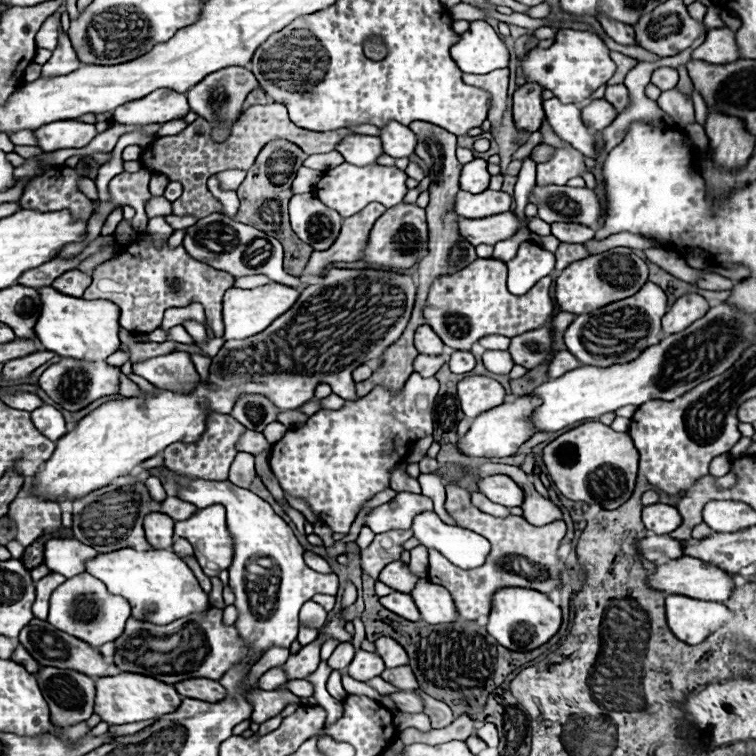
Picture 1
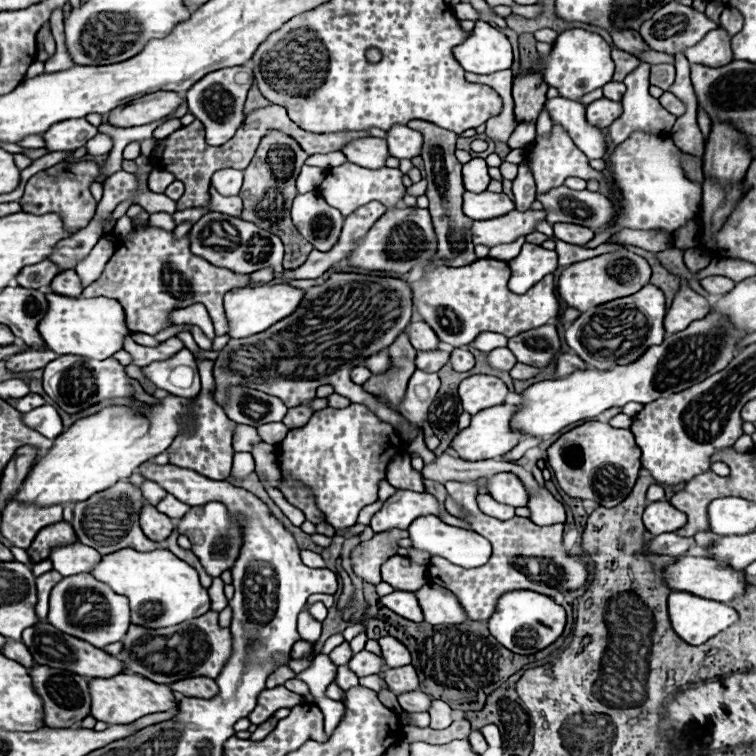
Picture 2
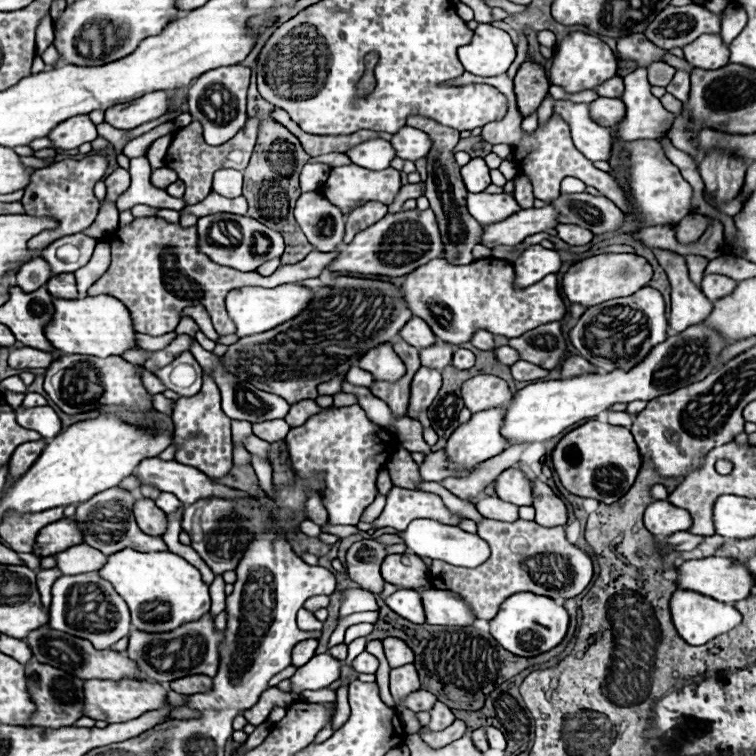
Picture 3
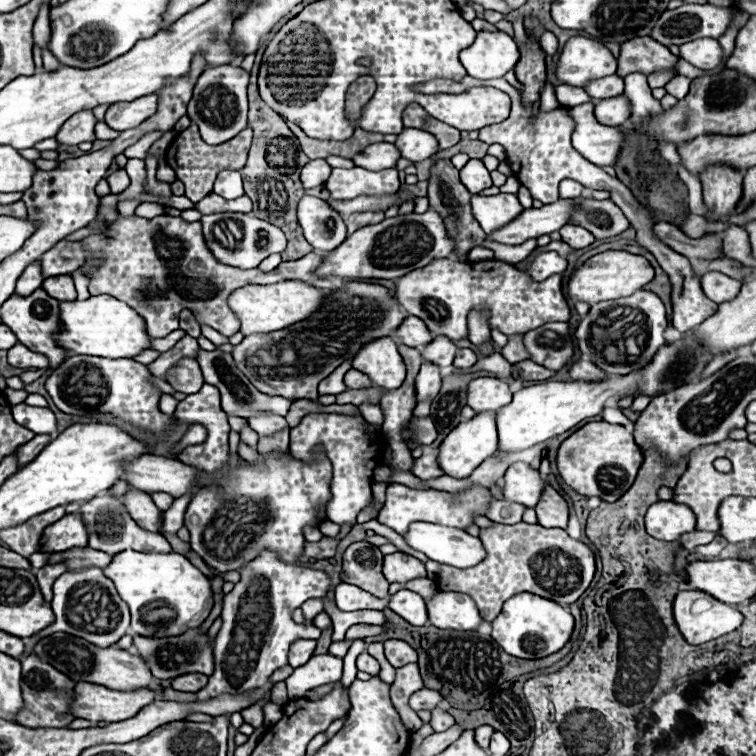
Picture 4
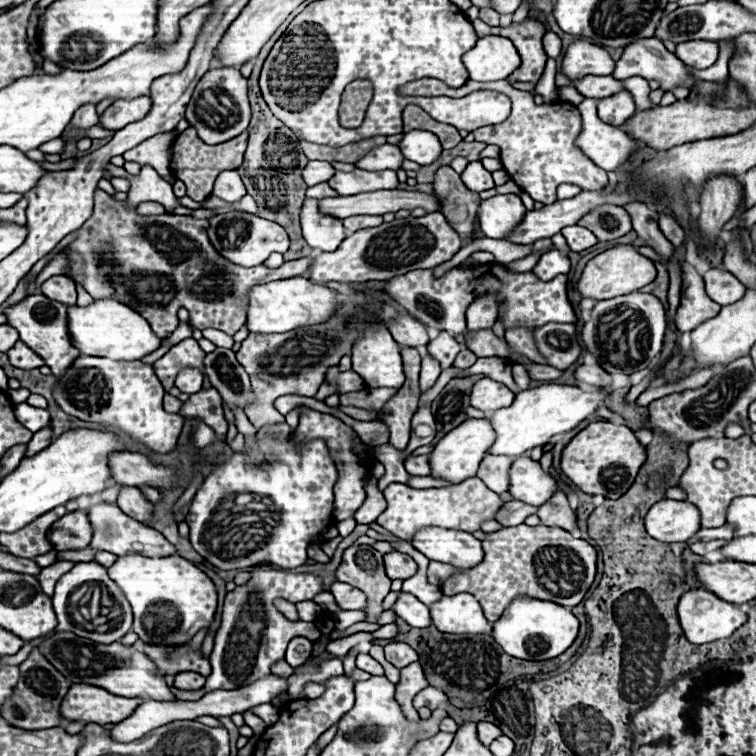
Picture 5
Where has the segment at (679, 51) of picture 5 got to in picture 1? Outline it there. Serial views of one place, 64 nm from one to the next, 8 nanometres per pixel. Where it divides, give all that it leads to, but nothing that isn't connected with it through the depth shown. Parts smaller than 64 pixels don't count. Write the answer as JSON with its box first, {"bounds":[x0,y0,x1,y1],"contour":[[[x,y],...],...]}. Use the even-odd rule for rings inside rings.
{"bounds":[692,28,740,64],"contour":[[[730,28],[710,30],[706,42],[692,52],[692,60],[704,60],[710,64],[730,64],[740,60],[736,32]]]}

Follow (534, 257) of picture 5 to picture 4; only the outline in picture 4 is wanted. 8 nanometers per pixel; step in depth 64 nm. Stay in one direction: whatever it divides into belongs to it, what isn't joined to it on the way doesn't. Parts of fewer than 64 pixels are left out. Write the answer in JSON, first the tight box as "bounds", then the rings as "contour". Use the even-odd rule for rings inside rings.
{"bounds":[535,241,575,257],"contour":[[[551,241],[547,246],[537,247],[535,249],[535,253],[547,251],[556,251],[560,256],[566,257],[575,250],[563,241]]]}

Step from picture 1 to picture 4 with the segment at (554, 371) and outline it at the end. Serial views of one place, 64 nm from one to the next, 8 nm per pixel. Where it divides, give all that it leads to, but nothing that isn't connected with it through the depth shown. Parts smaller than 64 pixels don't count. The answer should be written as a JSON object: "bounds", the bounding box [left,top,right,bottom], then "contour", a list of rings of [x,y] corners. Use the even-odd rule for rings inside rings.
{"bounds":[568,360,606,380],"contour":[[[574,360],[568,370],[572,380],[604,380],[606,374],[592,362],[586,360]]]}

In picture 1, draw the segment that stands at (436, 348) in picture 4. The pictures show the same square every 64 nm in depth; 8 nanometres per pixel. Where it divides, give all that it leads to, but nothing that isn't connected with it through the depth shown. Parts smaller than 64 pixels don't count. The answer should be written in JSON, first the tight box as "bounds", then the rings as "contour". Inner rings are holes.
{"bounds":[414,354,446,378],"contour":[[[418,354],[416,360],[414,360],[414,372],[422,374],[424,378],[430,378],[430,376],[434,376],[434,374],[440,370],[440,366],[442,366],[444,362],[446,362],[444,356],[426,356],[426,354]]]}

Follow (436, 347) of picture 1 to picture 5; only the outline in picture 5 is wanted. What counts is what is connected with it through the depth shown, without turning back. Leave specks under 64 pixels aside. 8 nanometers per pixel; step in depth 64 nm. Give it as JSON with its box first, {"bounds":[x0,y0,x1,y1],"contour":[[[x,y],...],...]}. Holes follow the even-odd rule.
{"bounds":[388,316,430,348],"contour":[[[396,316],[394,320],[388,322],[388,330],[400,346],[418,348],[430,342],[426,334],[426,326],[412,316]]]}

